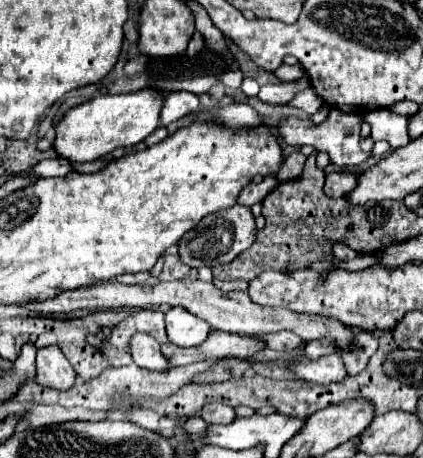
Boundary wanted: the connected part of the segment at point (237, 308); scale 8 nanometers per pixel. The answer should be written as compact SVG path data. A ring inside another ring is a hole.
M107 281L107 283L97 283L93 287L81 287L77 291L63 291L55 299L47 299L45 303L29 303L27 307L31 311L39 313L69 313L75 309L117 309L117 307L135 307L135 309L145 309L153 305L169 305L169 307L183 307L189 313L201 317L211 325L211 329L221 329L229 333L241 333L241 335L263 335L269 331L293 331L301 339L311 341L319 337L333 337L337 341L337 349L345 349L349 341L353 339L353 331L347 329L345 325L337 323L337 319L321 317L321 315L303 315L303 313L293 313L289 309L273 309L273 307L261 307L255 305L247 291L221 291L213 283L203 283L203 281L169 281L169 283L153 283L153 285L123 285L117 281Z

